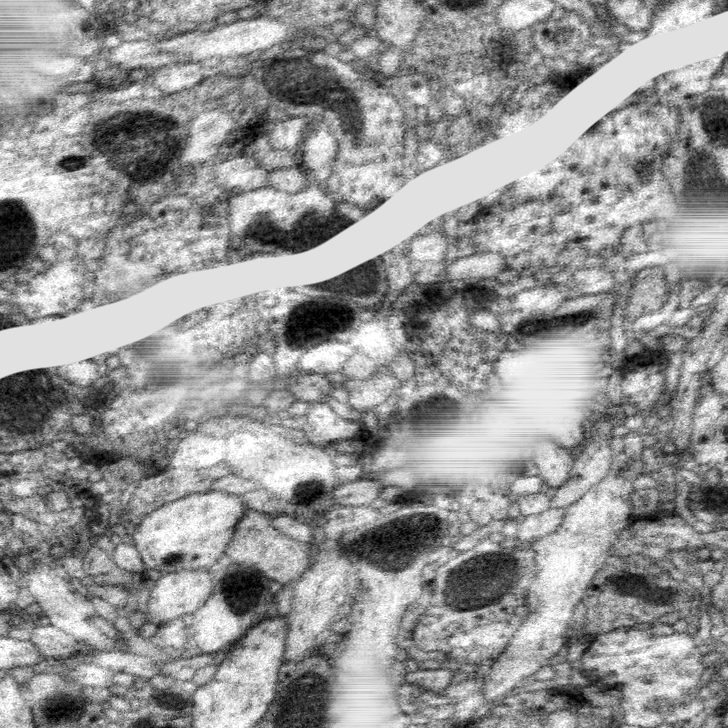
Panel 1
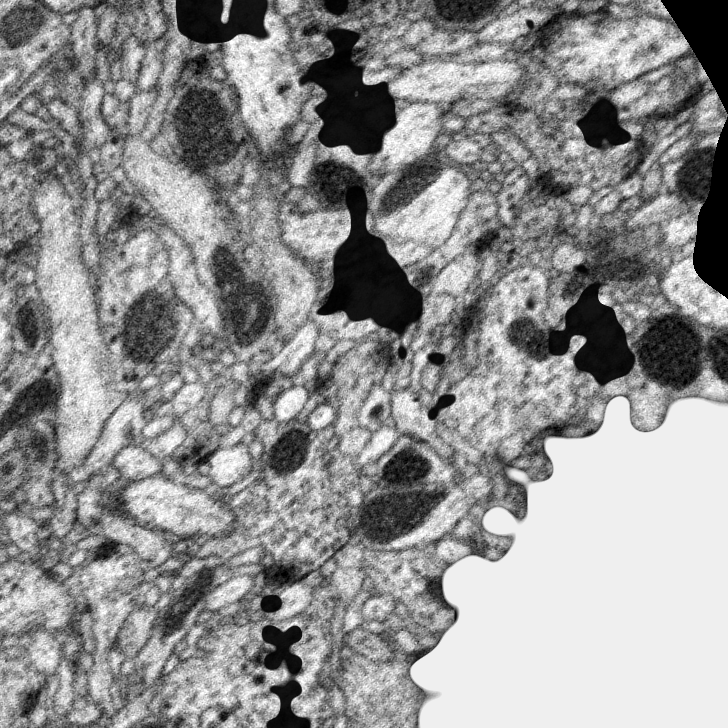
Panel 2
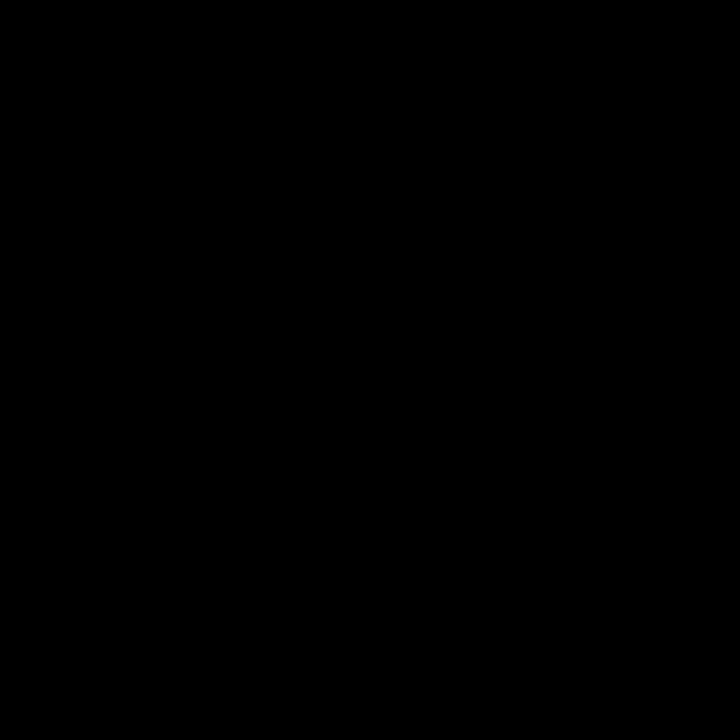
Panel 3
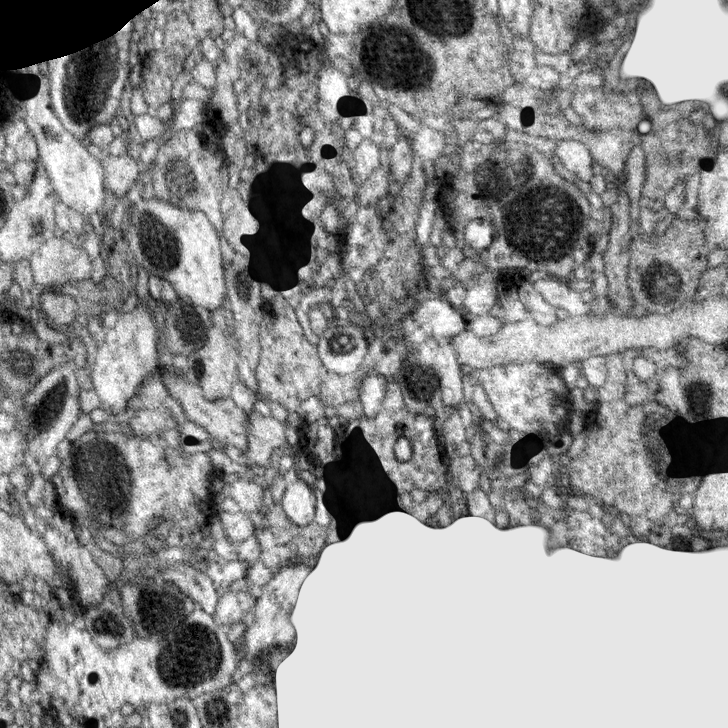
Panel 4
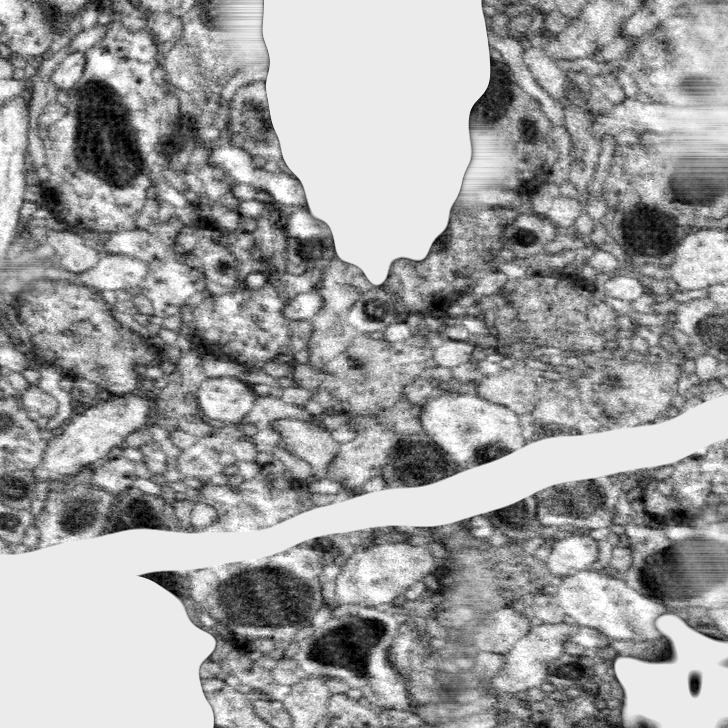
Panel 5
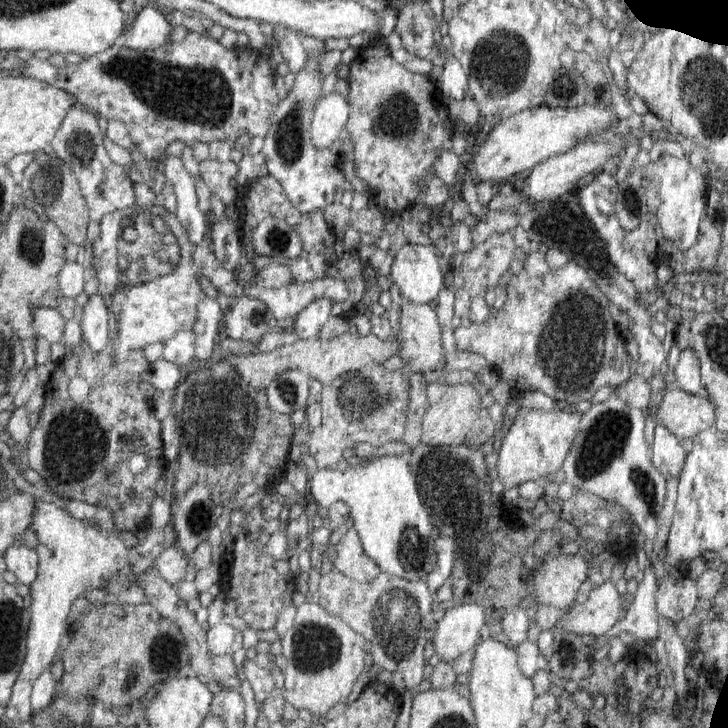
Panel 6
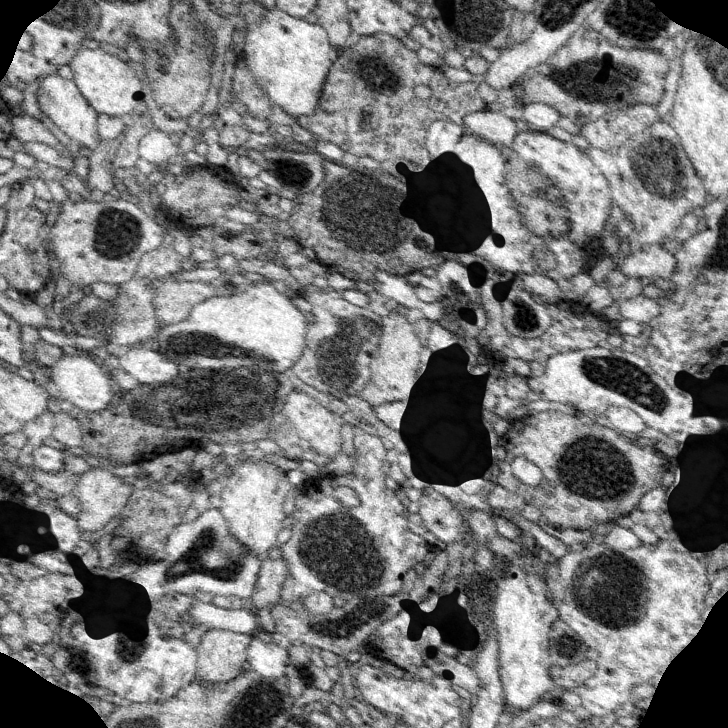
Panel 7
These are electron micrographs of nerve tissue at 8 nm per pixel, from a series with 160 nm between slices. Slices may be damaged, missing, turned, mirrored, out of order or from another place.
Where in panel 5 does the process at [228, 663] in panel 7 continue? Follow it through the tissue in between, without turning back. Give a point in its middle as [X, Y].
[307, 701]

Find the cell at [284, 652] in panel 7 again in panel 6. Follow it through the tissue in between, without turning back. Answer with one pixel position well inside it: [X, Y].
[687, 377]

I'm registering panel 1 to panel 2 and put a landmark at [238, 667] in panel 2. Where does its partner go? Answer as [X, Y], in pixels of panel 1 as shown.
[588, 219]

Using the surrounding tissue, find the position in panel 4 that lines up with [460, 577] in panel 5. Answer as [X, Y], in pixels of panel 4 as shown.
[108, 299]

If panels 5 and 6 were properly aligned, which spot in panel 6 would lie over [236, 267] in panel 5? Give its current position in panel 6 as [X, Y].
[285, 254]

